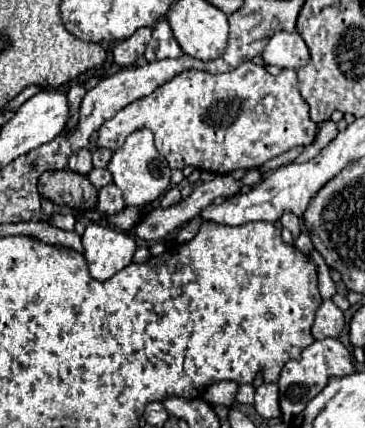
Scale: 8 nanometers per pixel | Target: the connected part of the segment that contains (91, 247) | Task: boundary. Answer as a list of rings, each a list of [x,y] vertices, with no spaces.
[[[89,223],[81,241],[89,275],[97,281],[107,281],[117,271],[125,269],[133,261],[137,249],[137,243],[129,233],[99,223]]]

